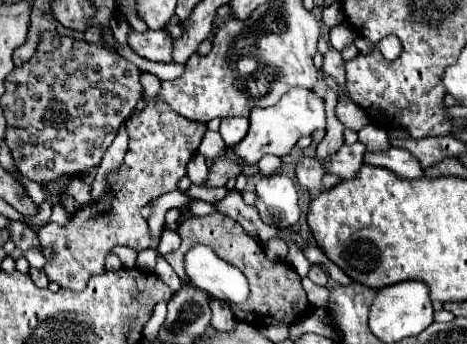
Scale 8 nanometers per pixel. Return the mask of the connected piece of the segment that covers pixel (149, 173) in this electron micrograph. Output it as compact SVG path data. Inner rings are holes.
M143 72L141 74L141 84L143 84L143 96L149 102L147 102L147 106L145 106L143 112L131 116L127 120L127 124L125 124L127 126L127 134L129 134L129 150L127 150L127 156L125 156L123 166L117 170L117 174L113 174L109 178L111 196L103 196L95 204L89 204L89 206L81 208L75 216L71 216L71 220L69 220L67 226L57 226L53 222L47 222L37 232L37 236L41 240L41 246L53 246L53 256L47 260L45 272L47 272L49 280L57 282L63 288L83 290L93 274L105 272L105 268L103 268L105 256L117 244L119 246L133 248L137 252L143 252L143 250L149 250L149 248L151 250L157 250L159 240L155 240L151 236L151 230L147 226L147 220L139 214L139 208L143 208L147 202L151 202L153 198L165 194L165 192L177 190L177 182L185 176L185 166L187 166L189 158L197 152L197 148L199 148L199 144L201 144L201 140L203 140L203 136L207 132L207 126L205 124L183 118L181 114L173 112L163 100L157 98L157 94L161 90L161 80L155 74Z

